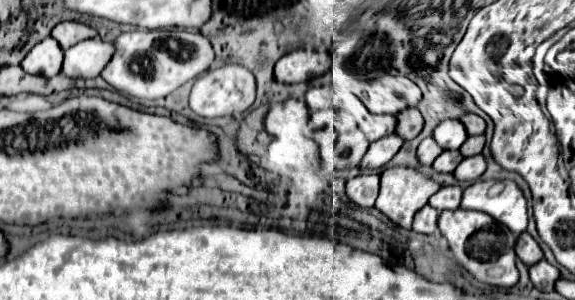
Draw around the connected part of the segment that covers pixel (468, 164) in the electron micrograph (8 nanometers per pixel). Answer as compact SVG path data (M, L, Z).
M471 156L471 158L463 158L463 162L457 166L457 170L453 172L455 178L459 182L473 182L477 178L481 178L481 174L485 172L485 158L479 156Z

